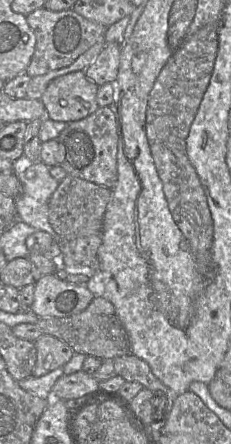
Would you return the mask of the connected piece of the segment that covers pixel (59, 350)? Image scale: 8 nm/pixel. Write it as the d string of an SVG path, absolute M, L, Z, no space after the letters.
M42 334L34 341L37 358L32 376L41 377L63 367L74 355L74 350L64 341L47 334Z

